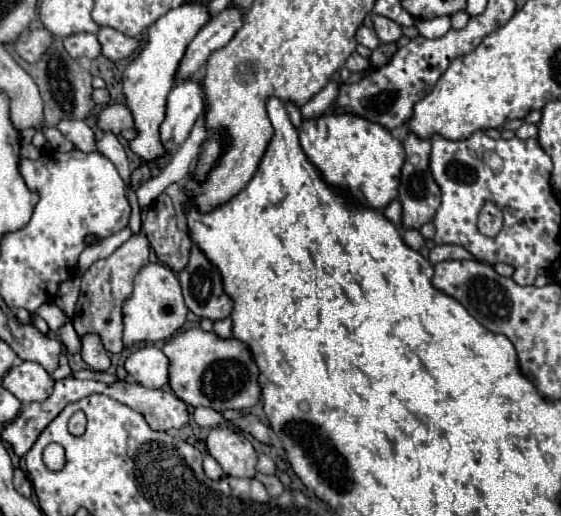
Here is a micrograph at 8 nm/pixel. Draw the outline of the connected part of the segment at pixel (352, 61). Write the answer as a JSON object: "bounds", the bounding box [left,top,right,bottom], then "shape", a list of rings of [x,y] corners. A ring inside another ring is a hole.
{"bounds":[345,53,369,71],"shape":[[[353,53],[353,55],[347,59],[345,67],[347,67],[349,71],[363,71],[363,69],[367,69],[367,67],[369,67],[369,59],[361,57],[359,53]]]}

